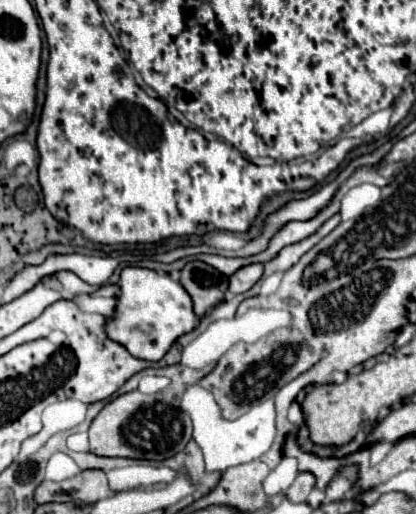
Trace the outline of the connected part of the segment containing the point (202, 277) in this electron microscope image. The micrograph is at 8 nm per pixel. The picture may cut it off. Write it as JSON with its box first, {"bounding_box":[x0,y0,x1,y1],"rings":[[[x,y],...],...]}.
{"bounding_box":[180,261,228,317],"rings":[[[188,261],[180,271],[180,283],[192,297],[198,317],[204,317],[210,307],[218,305],[228,291],[228,277],[202,261]]]}

